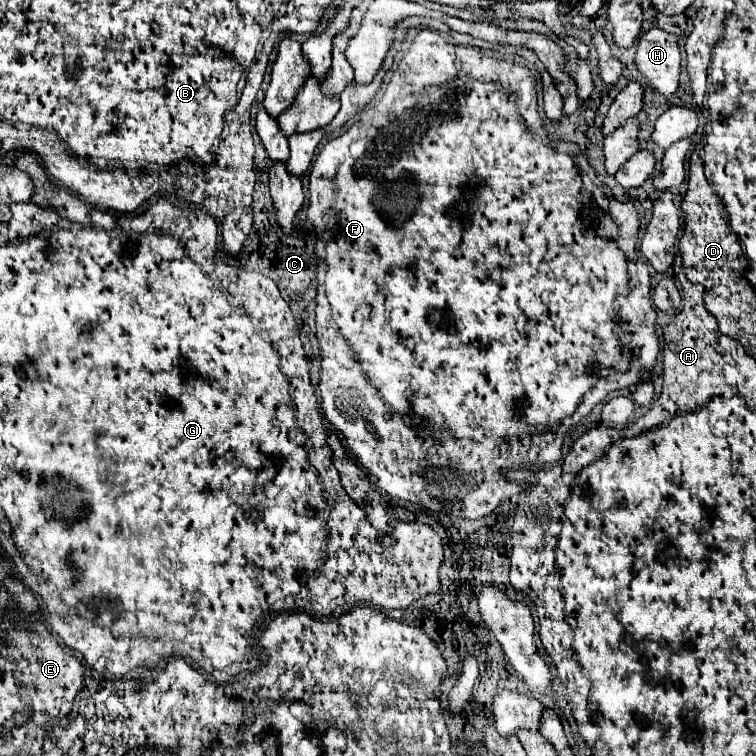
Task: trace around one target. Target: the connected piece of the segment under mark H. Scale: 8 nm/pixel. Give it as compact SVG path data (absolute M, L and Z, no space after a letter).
M649 29L639 37L637 43L637 55L635 63L639 71L645 75L647 85L659 91L661 95L671 95L679 87L679 73L681 73L681 53L677 45L677 37L673 33L667 33L663 29Z

